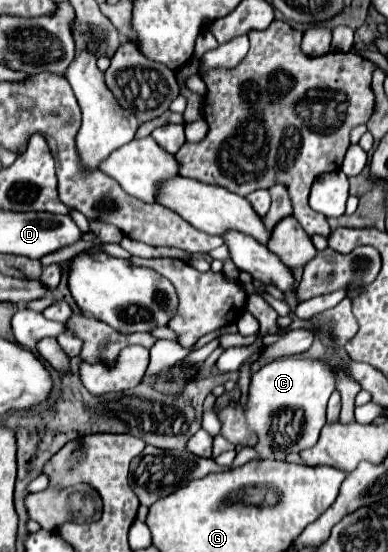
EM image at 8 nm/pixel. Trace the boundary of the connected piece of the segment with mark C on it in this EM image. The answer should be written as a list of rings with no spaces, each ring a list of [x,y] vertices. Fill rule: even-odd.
[[[280,357],[270,361],[256,373],[252,373],[244,415],[250,433],[258,437],[254,445],[258,455],[262,459],[270,459],[274,451],[274,459],[284,459],[284,455],[288,453],[300,453],[302,449],[312,447],[318,441],[320,429],[326,425],[326,403],[334,389],[336,389],[334,371],[316,359]],[[304,419],[306,419],[306,435],[304,435]]]

